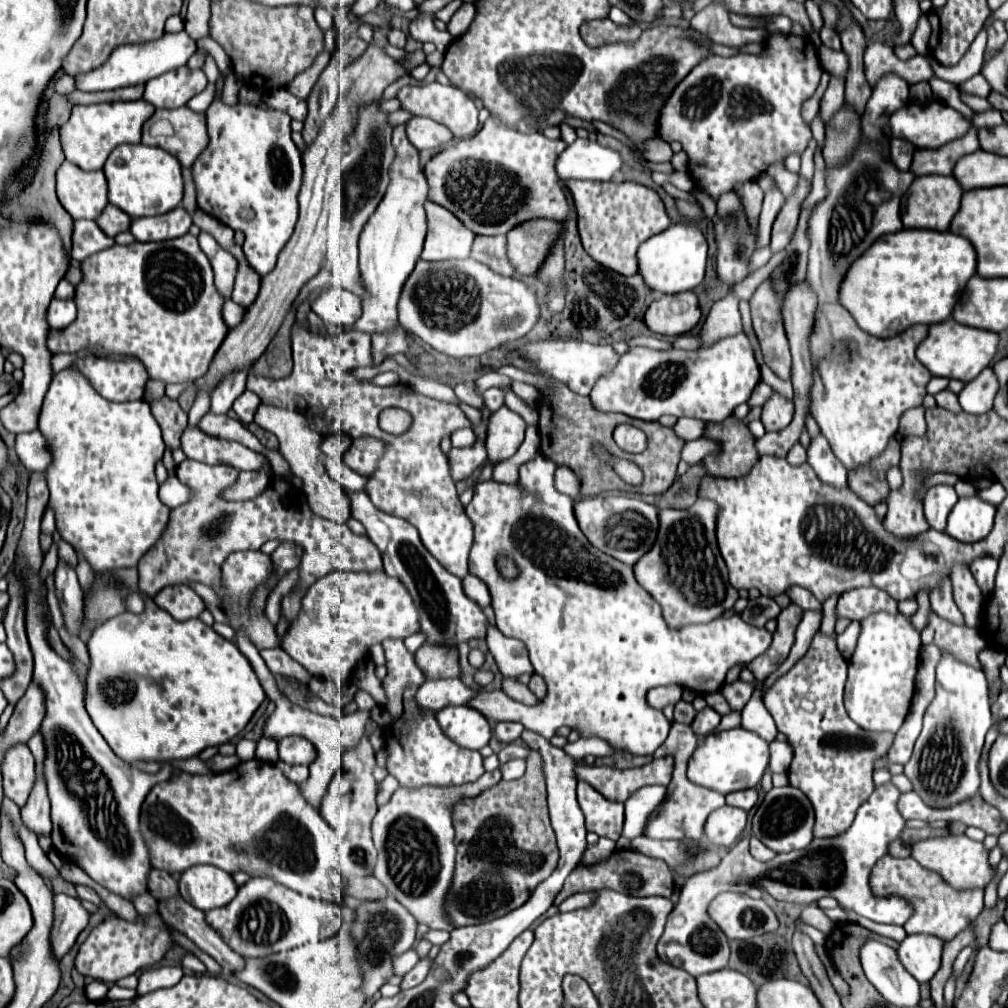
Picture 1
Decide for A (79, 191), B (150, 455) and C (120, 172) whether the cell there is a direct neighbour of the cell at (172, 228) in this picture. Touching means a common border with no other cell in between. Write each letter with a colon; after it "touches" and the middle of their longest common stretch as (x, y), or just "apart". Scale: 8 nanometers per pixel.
A: apart
B: apart
C: touches (156, 215)

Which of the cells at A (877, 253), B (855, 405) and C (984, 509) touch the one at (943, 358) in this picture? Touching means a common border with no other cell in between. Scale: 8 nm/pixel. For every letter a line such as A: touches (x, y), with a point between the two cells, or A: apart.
A: touches (940, 322)
B: touches (917, 356)
C: apart

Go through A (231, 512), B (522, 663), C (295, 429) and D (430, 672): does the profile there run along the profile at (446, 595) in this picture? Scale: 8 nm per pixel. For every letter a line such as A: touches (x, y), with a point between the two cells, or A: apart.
A: touches (377, 549)
B: touches (486, 630)
C: touches (349, 503)
D: touches (441, 644)

